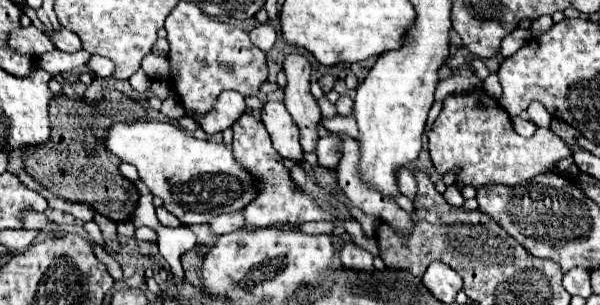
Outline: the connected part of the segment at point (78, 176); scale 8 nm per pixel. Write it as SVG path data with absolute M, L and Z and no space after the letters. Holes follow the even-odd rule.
M104 91L104 101L98 107L88 107L84 101L72 101L66 95L58 95L52 99L50 105L50 127L52 137L44 145L24 149L24 169L26 173L40 183L48 193L62 197L70 203L86 203L94 207L94 211L106 215L112 221L126 221L130 219L136 203L138 203L138 189L120 175L118 165L120 159L110 155L102 145L102 135L106 125L112 121L138 121L144 119L144 107L132 99L128 99L120 91ZM96 129L96 157L86 157L84 137Z

